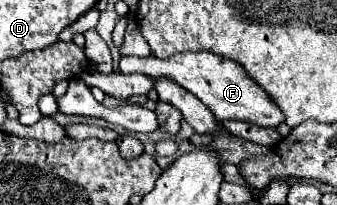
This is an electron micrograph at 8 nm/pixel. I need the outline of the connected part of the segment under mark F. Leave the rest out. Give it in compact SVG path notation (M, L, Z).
M187 51L187 53L177 53L171 55L167 59L159 59L155 55L149 57L129 57L123 55L119 59L119 71L123 75L131 75L131 73L143 73L147 77L161 79L167 77L173 83L181 85L183 89L187 89L189 93L193 93L197 99L201 99L219 121L225 119L239 119L239 121L249 121L253 125L259 127L277 127L279 123L283 123L283 115L279 111L279 107L269 99L269 95L265 95L265 91L261 91L241 69L239 63L233 63L231 59L213 55L209 51Z

